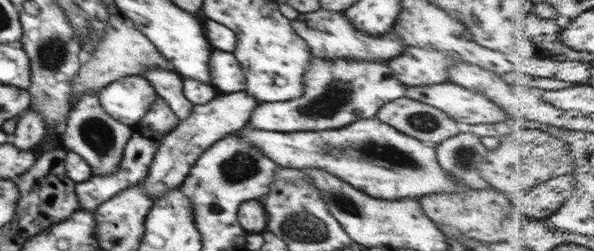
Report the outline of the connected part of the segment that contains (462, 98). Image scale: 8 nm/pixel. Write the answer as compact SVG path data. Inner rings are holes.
M453 83L409 87L407 97L440 109L458 123L467 125L497 123L510 117L491 100L485 99L485 95Z

